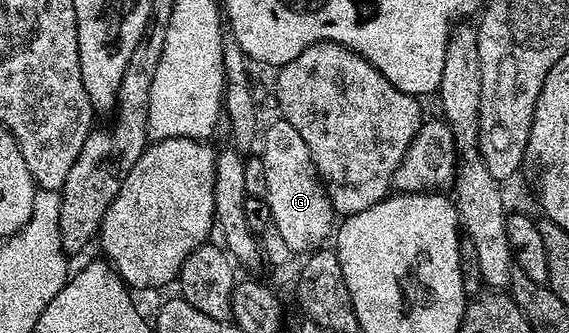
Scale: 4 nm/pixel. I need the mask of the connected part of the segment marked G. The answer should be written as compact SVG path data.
M276 119L261 137L261 158L264 165L265 180L268 187L267 202L273 211L273 227L281 231L281 237L291 249L292 254L310 254L320 248L323 241L332 236L337 225L337 214L319 172L315 170L313 155L305 147L305 139L289 122Z

